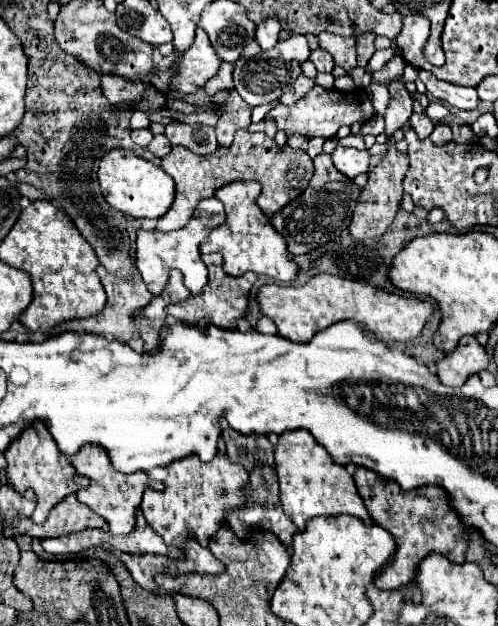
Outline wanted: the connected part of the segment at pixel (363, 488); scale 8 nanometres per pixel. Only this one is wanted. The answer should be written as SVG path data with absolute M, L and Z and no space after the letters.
M356 468L354 482L358 494L364 500L364 506L378 526L392 526L392 536L396 540L396 552L392 560L376 574L374 586L380 590L398 590L414 584L416 566L432 552L440 552L444 556L462 556L448 558L454 564L464 564L464 552L468 546L468 530L460 522L458 514L448 506L446 492L440 486L420 486L414 490L402 490L394 480L388 480L368 468Z

